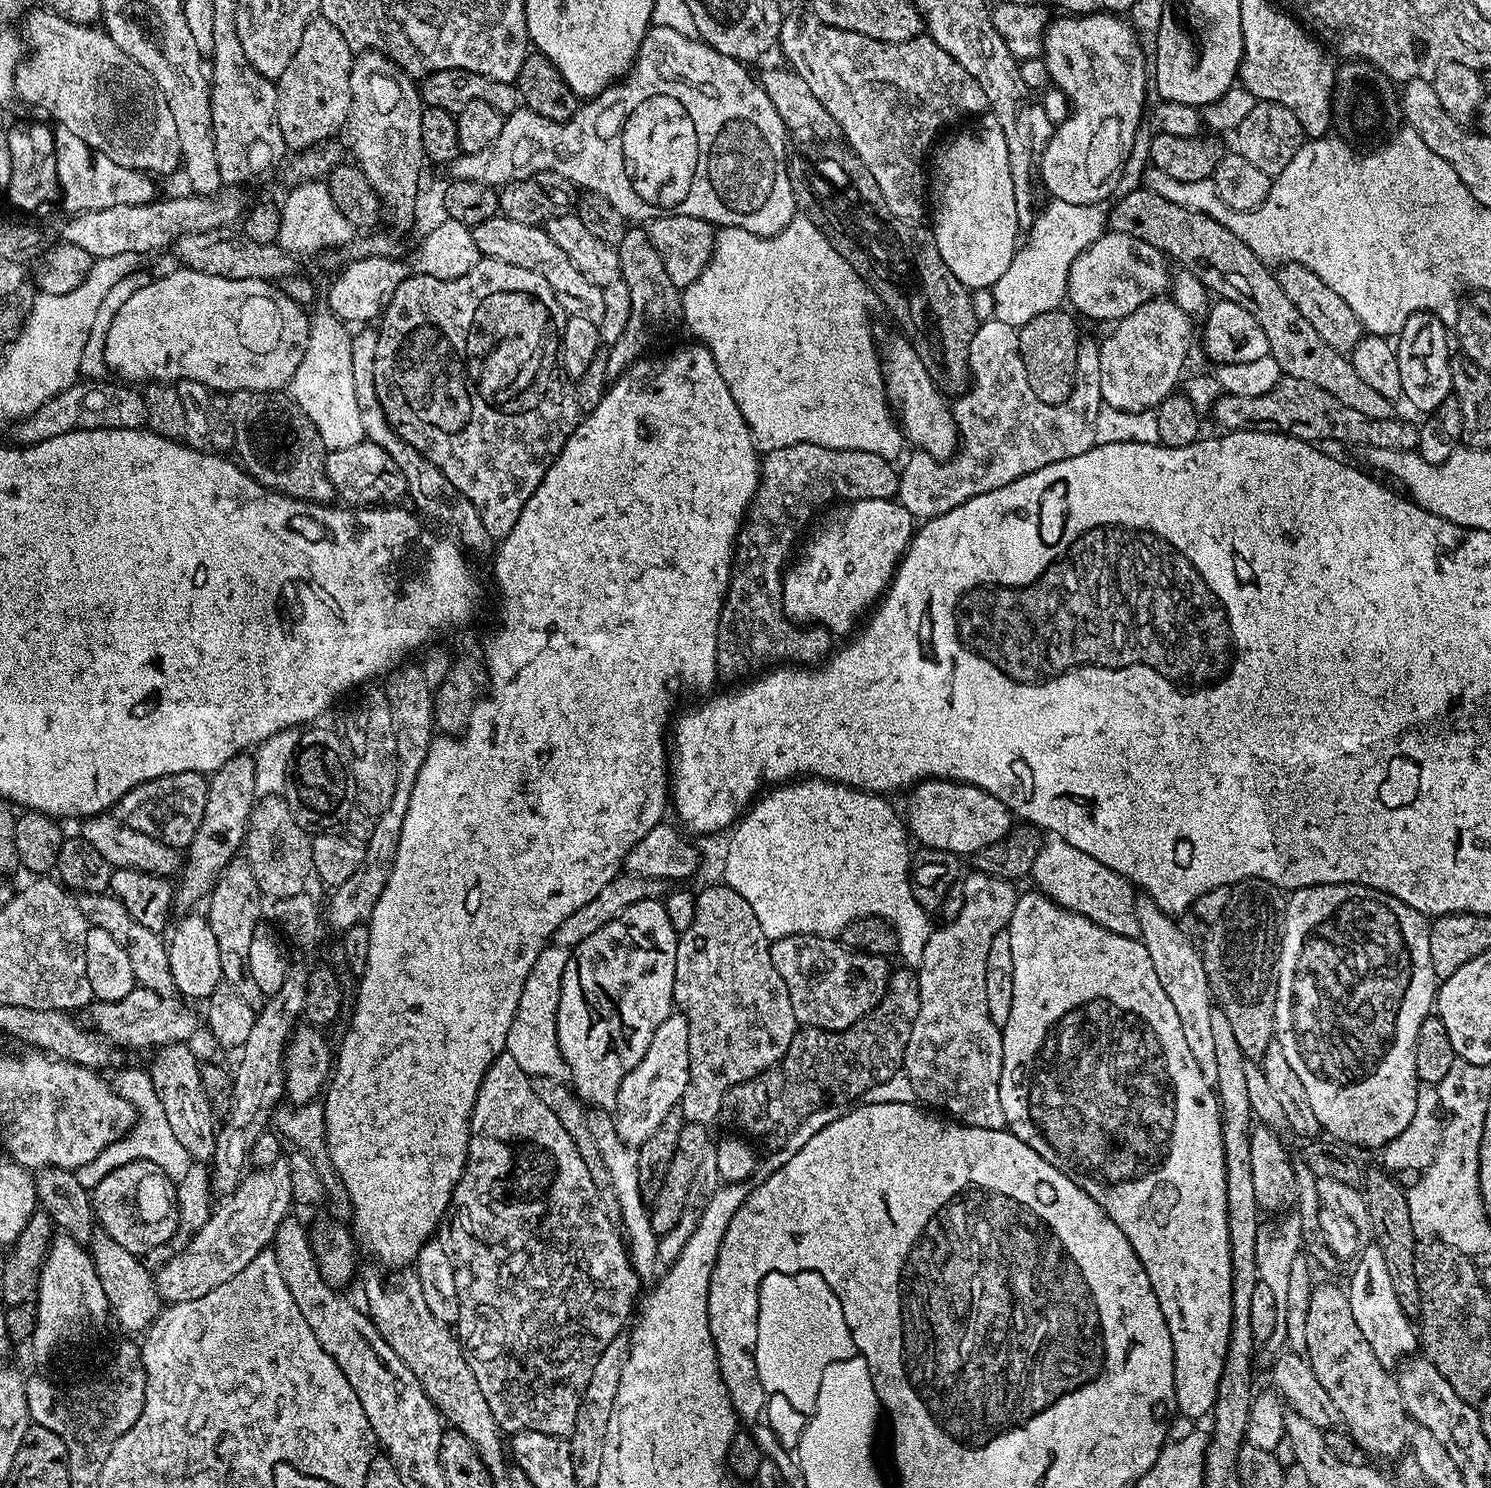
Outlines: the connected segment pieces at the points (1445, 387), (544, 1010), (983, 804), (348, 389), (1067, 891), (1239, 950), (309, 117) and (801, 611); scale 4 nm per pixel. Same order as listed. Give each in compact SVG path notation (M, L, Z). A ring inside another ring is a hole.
M1431 312L1416 313L1408 319L1404 329L1398 333L1400 344L1395 345L1395 350L1398 358L1398 374L1402 378L1402 396L1405 401L1408 399L1420 412L1435 413L1442 406L1443 400L1453 395L1452 364L1450 359L1448 360L1448 336L1450 340L1450 332L1444 321L1439 320Z
M549 943L544 953L534 962L530 978L522 992L520 1006L508 1035L507 1055L512 1056L522 1071L529 1076L563 1077L566 1072L564 1055L560 1053L558 1042L558 1008L560 999L566 990L564 975L570 972L570 961L574 952L569 945ZM563 1074L563 1075L562 1075Z
M925 778L911 789L912 797L908 800L908 816L906 815L906 827L913 837L916 836L924 843L925 849L936 848L940 852L980 852L997 844L1004 839L1014 827L1014 817L1007 806L994 794L979 788L974 784L965 784L959 780L947 778Z
M332 336L332 340L328 340L328 342L330 342L330 348L320 348L320 350L332 350L332 352L301 351L299 353L298 363L290 385L290 399L296 407L303 410L306 418L310 418L310 422L314 422L325 449L328 452L333 452L334 450L346 450L346 446L358 446L365 439L365 433L362 414L359 410L358 400L355 398L351 337Z
M1056 838L1053 841L1053 844L1052 841L1045 843L1032 867L1030 876L1036 879L1035 887L1047 893L1060 907L1093 920L1103 931L1117 932L1123 936L1133 935L1138 925L1135 915L1130 908L1128 912L1128 904L1124 901L1120 875L1098 862L1098 858L1070 846L1064 840Z
M1259 878L1240 880L1228 894L1220 917L1204 936L1204 969L1215 1003L1224 1007L1224 1016L1232 1023L1237 1046L1260 1062L1274 1044L1280 938L1288 901L1277 884Z
M314 18L302 30L302 42L298 42L298 50L280 76L276 90L276 121L282 130L284 148L300 148L299 150L312 150L328 142L335 132L345 131L348 118L348 108L351 105L350 80L354 75L352 60L354 54L349 50L345 38L339 32L339 23Z
M854 500L833 507L831 511L834 519L821 526L816 536L807 536L806 555L800 559L800 568L796 568L790 578L787 606L790 618L797 626L819 626L827 628L834 636L847 637L848 631L859 622L860 615L875 609L893 583L900 562L912 542L914 518L903 504L893 500Z

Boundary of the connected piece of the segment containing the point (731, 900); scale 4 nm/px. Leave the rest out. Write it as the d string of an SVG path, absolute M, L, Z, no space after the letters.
M731 886L724 888L708 888L704 893L696 896L696 913L692 919L692 925L679 937L676 945L676 985L672 991L672 999L675 1007L687 1018L692 1030L692 1062L690 1064L690 1078L688 1079L688 1090L682 1101L682 1111L685 1121L711 1125L711 1120L716 1120L725 1111L724 1098L728 1091L742 1082L754 1079L760 1072L772 1068L784 1059L788 1047L798 1031L796 1011L792 1005L792 996L784 984L784 979L778 974L778 970L772 964L769 937L764 935L764 927L758 922L750 902L742 898L742 894Z

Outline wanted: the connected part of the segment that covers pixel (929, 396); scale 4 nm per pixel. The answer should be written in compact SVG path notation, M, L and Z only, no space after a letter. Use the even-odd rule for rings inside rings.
M900 334L888 336L884 341L879 341L878 355L886 365L886 396L902 425L905 441L936 462L946 459L955 448L957 451L957 417L954 412L952 416L944 401L945 393L936 387L932 373L918 358L910 341Z

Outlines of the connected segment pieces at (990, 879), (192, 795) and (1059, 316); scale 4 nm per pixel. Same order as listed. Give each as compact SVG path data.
M972 872L963 877L964 905L958 918L944 926L948 928L937 927L928 939L924 962L918 969L918 1007L908 1033L906 1071L917 1084L917 1094L925 1105L937 1104L949 1112L945 1112L949 1117L971 1128L998 1130L1005 1127L1000 1101L1004 1038L999 1025L990 1018L986 1000L986 958L990 954L990 942L1008 927L1008 920L1018 906L1018 891L1011 879L991 875Z
M203 772L166 774L148 780L137 788L131 788L120 799L114 812L123 824L130 826L130 830L145 832L148 836L155 836L163 844L184 850L201 833L200 827L207 814L208 788L209 781Z
M1064 311L1037 312L1035 316L1025 319L1024 328L1019 329L1020 353L1024 355L1026 378L1030 378L1034 394L1038 394L1038 398L1047 404L1069 403L1078 384L1081 337L1076 336L1077 317L1071 311Z

